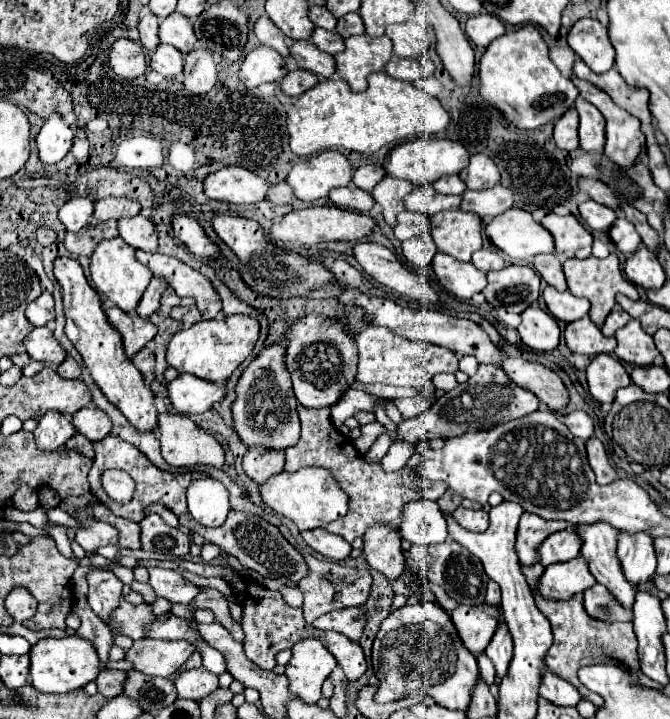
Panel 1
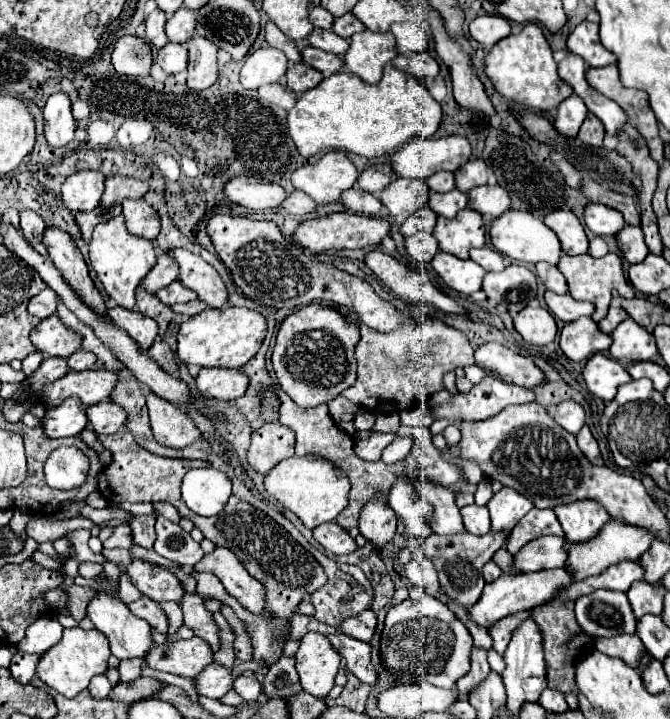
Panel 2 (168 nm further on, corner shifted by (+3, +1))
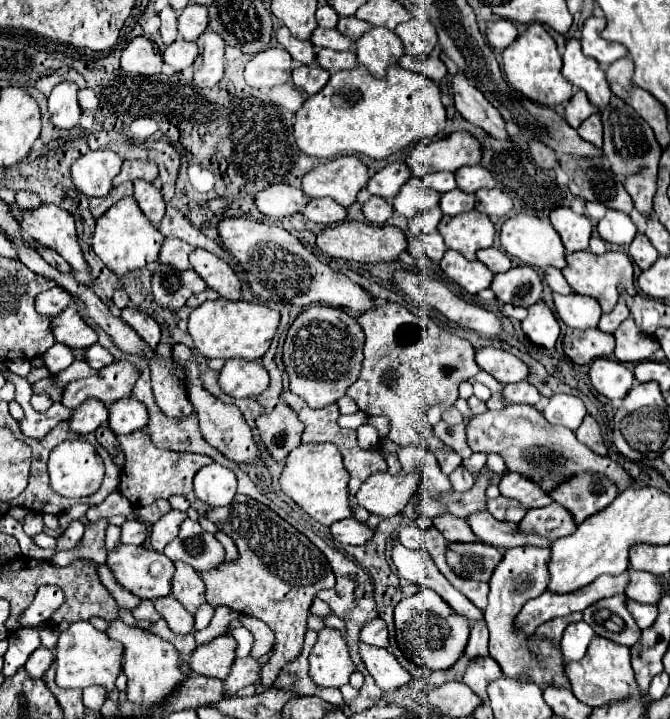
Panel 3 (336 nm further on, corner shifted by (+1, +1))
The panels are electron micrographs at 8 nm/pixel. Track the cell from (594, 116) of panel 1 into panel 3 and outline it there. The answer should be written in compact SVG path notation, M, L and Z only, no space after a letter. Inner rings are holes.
M592 115L588 117L580 127L578 127L578 135L592 143L594 147L602 147L602 121L600 121L600 115Z

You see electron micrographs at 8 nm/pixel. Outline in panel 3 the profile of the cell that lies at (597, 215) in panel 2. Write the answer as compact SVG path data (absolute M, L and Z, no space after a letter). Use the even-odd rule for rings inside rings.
M608 209L604 219L600 219L600 223L598 223L598 233L608 243L630 245L636 235L636 225L632 223L632 219L626 213Z

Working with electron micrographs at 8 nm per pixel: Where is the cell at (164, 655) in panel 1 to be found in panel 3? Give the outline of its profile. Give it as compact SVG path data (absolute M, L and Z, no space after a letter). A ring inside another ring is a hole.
M222 635L208 645L197 647L188 665L191 671L198 675L226 679L234 659L236 659L236 639L230 635Z

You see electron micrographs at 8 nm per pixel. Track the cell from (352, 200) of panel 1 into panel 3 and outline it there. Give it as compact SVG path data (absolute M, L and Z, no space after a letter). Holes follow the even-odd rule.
M372 197L368 203L364 203L362 213L368 219L368 223L372 223L372 225L384 225L392 217L394 207L388 205L388 201L382 199L382 197Z

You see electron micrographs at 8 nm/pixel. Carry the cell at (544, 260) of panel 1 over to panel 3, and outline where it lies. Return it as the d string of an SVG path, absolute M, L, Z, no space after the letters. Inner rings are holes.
M548 267L548 269L544 271L544 277L546 277L546 283L550 285L550 289L552 289L554 293L560 293L560 295L572 293L572 289L568 287L568 283L566 283L566 279L564 279L564 275L562 275L560 269Z

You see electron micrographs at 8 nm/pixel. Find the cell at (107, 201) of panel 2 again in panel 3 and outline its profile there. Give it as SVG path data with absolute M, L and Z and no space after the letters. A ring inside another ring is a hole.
M124 161L120 173L114 177L114 187L124 181L136 181L136 179L154 181L156 177L158 177L156 163L152 163L152 161Z

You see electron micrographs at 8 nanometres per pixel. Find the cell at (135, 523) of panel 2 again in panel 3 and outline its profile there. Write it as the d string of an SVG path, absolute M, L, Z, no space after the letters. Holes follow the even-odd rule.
M170 511L166 513L160 521L156 521L152 525L152 533L150 533L150 543L152 547L162 553L164 547L180 533L180 523L186 519L188 515L182 511Z

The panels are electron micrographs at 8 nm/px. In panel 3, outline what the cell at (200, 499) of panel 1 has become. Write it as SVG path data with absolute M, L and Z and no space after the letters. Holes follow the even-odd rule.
M210 463L194 477L196 495L210 507L228 505L236 493L236 475L218 463Z

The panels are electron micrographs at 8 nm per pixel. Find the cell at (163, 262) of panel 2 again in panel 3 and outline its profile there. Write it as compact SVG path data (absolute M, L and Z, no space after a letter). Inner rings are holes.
M166 237L158 261L160 261L160 263L166 263L166 265L172 265L172 267L178 269L178 271L184 271L184 269L190 267L190 263L188 263L188 253L190 253L192 249L196 249L196 247L184 243L182 239Z

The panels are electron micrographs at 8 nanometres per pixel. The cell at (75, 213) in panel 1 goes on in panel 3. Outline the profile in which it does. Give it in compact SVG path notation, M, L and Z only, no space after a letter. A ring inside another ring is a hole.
M88 151L72 165L72 181L76 189L88 197L106 197L112 189L112 179L120 173L124 159L114 151Z

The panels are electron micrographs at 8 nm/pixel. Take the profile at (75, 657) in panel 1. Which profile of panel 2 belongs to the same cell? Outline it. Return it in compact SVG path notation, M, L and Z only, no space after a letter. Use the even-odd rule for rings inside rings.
M80 627L64 629L62 639L54 647L50 647L46 653L40 655L36 677L40 677L42 683L46 683L48 687L58 691L60 695L76 697L82 689L88 687L88 683L94 675L106 673L108 657L110 657L108 639L100 631L96 631L96 629L84 631Z

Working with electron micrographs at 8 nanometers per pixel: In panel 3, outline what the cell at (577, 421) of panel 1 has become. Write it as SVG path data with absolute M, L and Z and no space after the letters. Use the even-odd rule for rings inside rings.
M552 395L548 399L548 405L542 411L544 419L550 421L552 425L562 425L572 431L576 431L586 417L586 407L580 397L574 395Z

